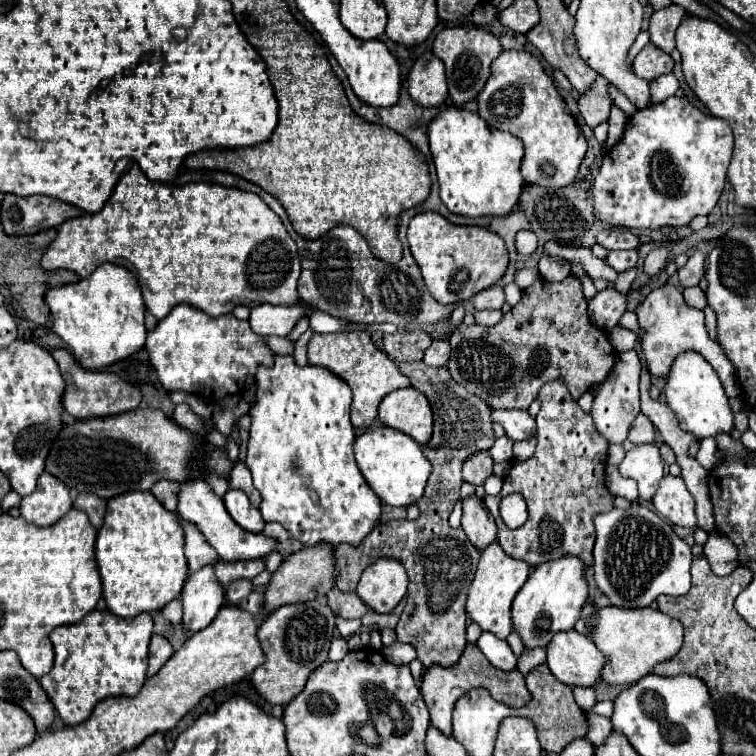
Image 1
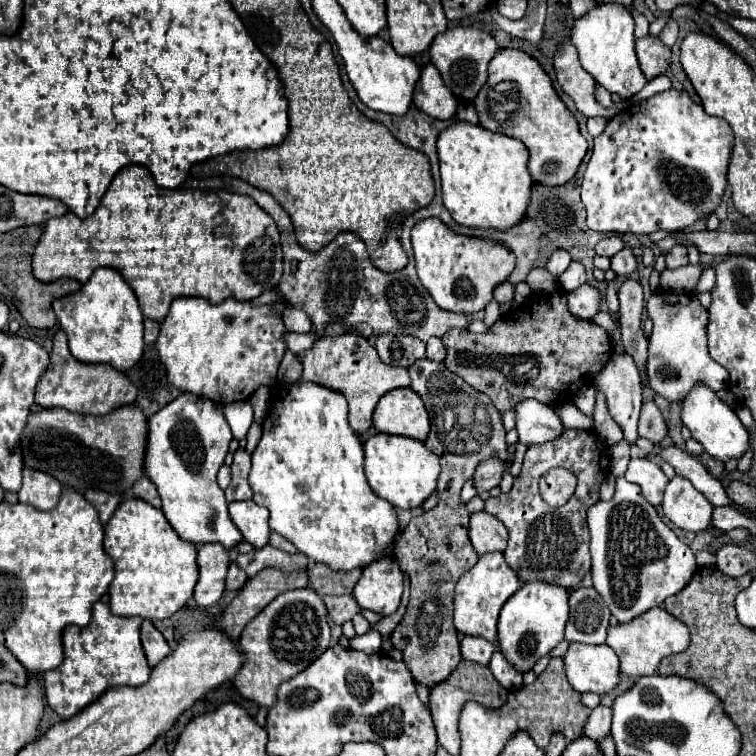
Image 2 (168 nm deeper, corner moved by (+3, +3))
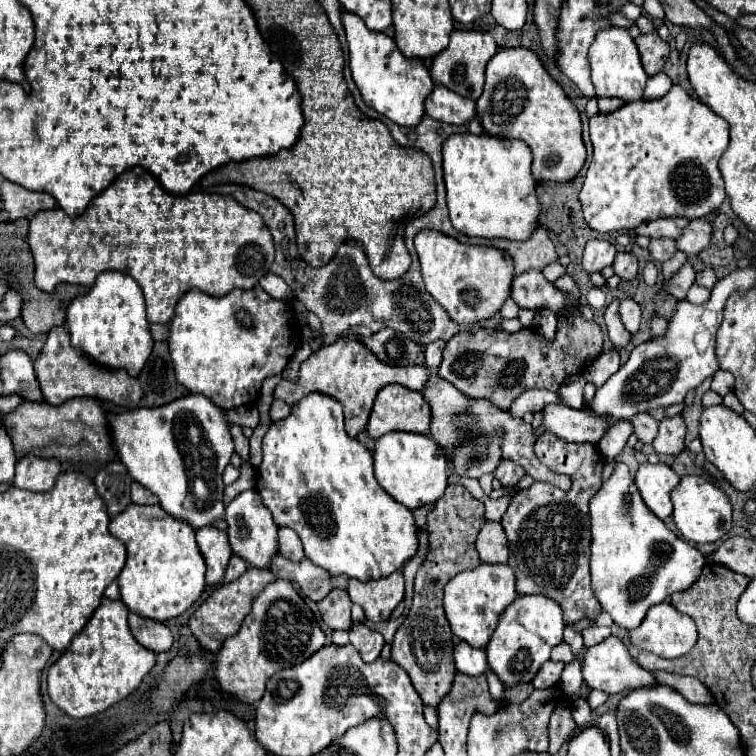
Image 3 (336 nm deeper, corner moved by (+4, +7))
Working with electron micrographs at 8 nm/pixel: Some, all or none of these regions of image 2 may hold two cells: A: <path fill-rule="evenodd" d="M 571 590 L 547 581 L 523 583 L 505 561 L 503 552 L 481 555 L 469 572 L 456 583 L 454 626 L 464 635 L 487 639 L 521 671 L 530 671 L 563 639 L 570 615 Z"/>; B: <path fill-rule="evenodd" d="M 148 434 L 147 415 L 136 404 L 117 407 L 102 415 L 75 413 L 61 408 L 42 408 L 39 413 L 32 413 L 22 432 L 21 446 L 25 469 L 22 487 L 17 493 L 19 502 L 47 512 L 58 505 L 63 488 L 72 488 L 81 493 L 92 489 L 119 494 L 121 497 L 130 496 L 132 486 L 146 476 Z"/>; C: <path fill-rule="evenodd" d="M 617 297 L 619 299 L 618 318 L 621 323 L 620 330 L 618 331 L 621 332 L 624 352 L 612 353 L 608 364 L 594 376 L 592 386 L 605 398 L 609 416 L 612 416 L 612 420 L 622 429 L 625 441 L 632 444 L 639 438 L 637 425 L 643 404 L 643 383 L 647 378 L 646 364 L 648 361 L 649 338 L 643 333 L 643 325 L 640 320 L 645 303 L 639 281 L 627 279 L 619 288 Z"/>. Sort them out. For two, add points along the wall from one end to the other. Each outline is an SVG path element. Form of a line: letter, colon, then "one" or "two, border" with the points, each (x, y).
A: two, border (523, 583), (501, 607), (496, 625), (497, 645)
B: two, border (25, 467), (30, 466), (46, 472), (53, 476), (63, 487)
C: two, border (624, 352), (631, 356), (643, 381)

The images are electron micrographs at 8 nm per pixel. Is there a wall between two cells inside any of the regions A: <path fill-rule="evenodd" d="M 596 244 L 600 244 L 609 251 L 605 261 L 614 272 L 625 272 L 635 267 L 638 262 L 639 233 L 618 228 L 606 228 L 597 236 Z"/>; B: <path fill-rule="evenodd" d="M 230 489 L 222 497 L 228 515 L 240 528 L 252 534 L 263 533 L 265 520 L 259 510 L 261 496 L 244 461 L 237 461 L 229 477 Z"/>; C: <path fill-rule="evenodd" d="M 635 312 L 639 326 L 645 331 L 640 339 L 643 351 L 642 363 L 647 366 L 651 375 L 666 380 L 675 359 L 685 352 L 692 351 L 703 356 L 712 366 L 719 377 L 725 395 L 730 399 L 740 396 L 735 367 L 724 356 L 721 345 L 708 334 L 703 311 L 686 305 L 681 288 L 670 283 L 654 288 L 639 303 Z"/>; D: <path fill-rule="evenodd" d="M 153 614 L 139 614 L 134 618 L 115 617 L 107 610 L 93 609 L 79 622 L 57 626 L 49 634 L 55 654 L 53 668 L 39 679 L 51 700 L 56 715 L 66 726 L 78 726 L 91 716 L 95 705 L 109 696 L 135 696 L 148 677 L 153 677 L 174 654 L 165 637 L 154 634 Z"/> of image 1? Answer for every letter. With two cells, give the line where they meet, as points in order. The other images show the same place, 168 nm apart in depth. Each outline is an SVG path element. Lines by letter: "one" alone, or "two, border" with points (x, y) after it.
A: two, border (636, 249), (612, 249), (609, 251)
B: two, border (230, 489), (240, 489), (258, 509)
C: one
D: two, border (154, 634), (150, 638), (147, 649), (147, 677)

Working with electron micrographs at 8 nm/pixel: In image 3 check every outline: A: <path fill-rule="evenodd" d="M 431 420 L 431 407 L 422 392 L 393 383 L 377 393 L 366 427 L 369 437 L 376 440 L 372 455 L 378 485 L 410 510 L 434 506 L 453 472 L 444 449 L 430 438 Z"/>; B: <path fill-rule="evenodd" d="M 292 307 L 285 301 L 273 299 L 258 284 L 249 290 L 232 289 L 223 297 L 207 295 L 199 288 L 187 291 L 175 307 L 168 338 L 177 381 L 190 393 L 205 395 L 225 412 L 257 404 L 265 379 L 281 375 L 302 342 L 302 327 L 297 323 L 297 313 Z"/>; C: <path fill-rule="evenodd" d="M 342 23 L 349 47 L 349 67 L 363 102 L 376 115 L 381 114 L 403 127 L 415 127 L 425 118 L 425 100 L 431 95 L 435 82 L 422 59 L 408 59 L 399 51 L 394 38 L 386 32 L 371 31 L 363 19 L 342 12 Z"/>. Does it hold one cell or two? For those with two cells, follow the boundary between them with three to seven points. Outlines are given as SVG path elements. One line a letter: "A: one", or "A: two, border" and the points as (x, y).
A: two, border (429, 436), (406, 431), (391, 431), (386, 432), (376, 440)
B: one
C: one

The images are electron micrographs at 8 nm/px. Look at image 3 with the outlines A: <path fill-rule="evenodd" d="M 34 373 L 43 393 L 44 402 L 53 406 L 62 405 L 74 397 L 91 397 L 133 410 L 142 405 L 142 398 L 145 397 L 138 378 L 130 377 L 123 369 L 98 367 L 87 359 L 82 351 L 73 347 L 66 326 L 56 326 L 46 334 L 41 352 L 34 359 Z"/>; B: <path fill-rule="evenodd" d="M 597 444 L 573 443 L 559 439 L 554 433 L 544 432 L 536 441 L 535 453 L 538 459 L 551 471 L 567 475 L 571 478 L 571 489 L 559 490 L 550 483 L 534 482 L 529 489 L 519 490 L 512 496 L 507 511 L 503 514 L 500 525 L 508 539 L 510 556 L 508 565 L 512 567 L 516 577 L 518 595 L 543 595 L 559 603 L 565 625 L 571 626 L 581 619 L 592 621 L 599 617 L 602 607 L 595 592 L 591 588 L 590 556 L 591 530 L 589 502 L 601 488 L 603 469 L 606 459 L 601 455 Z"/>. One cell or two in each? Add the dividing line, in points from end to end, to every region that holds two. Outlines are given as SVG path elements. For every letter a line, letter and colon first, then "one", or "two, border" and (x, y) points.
A: one
B: one

